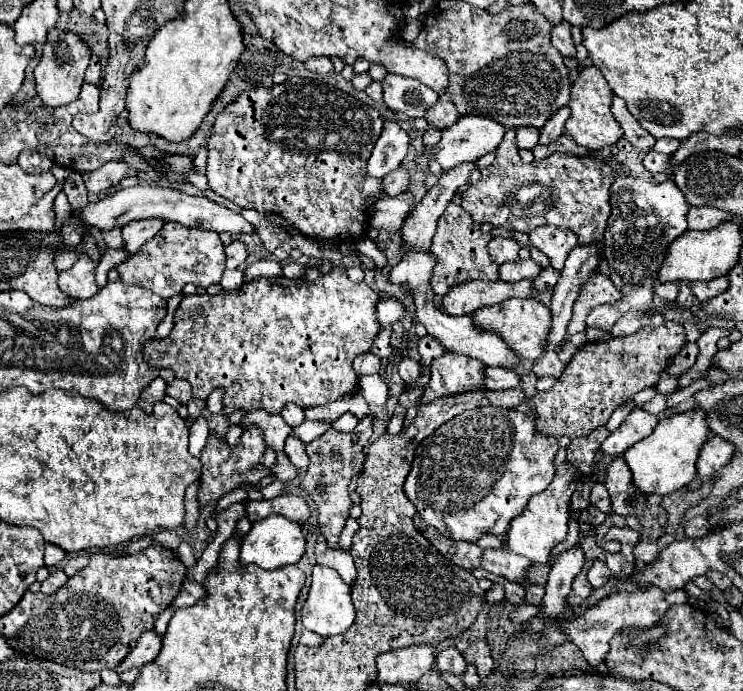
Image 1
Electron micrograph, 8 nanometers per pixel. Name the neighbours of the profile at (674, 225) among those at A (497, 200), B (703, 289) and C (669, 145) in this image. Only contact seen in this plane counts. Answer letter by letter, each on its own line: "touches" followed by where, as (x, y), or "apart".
A: touches (607, 217)
B: apart
C: apart

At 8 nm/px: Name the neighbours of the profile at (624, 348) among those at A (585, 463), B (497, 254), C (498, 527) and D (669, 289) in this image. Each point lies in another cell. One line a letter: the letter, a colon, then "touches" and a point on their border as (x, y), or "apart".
A: touches (588, 433)
B: apart
C: touches (538, 432)
D: apart

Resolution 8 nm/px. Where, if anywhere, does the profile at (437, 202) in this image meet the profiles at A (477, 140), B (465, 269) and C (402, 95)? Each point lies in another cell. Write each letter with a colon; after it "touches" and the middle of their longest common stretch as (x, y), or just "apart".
A: touches (460, 164)
B: touches (436, 225)
C: apart

